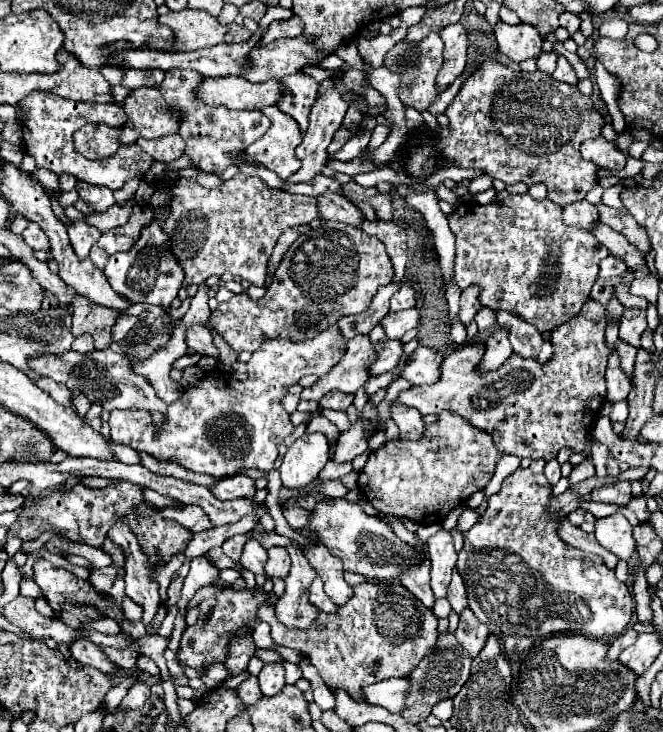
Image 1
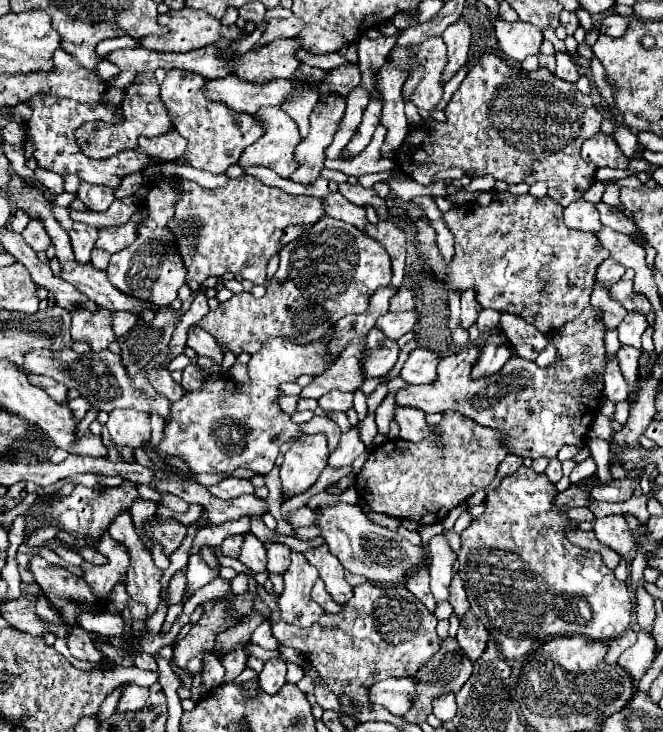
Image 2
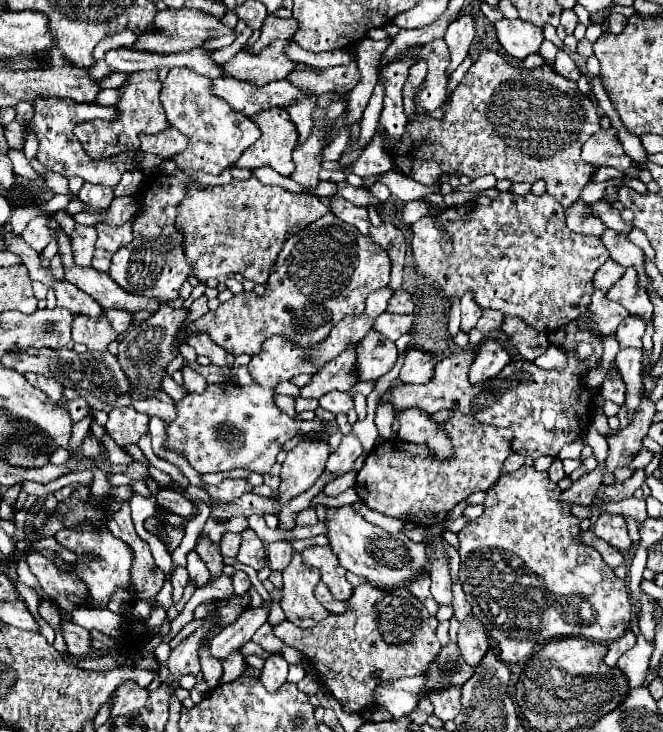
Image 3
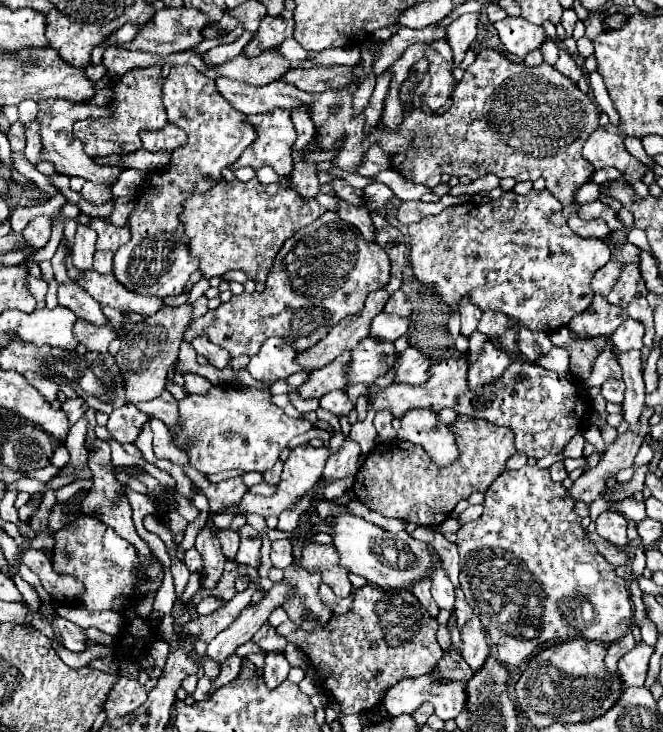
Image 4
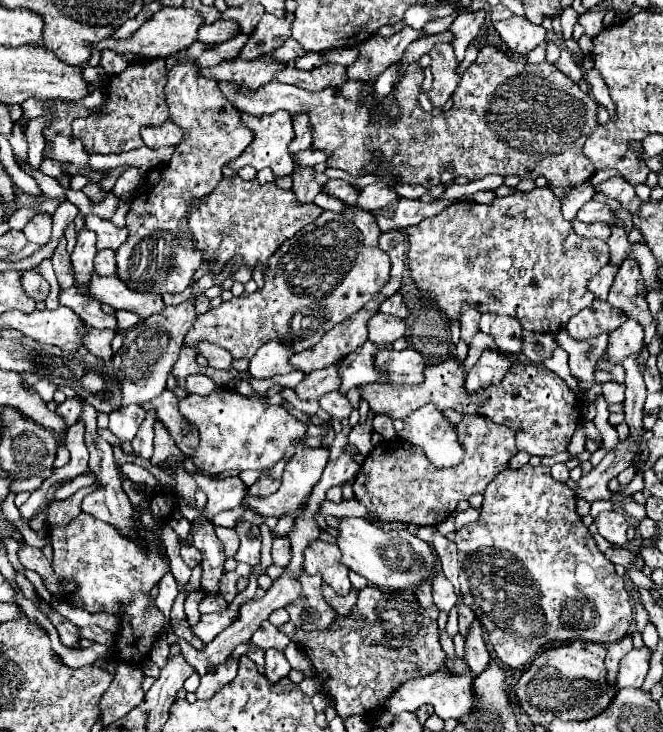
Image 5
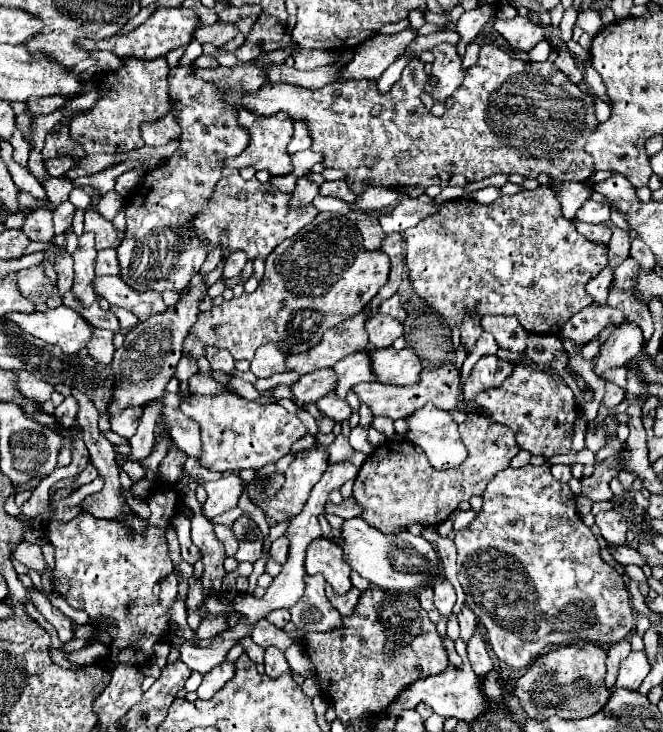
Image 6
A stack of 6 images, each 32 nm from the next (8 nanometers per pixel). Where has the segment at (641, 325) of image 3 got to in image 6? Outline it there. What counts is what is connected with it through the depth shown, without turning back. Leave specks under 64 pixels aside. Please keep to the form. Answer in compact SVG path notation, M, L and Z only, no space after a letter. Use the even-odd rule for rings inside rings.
M624 322L620 324L606 340L604 348L600 350L600 354L594 360L594 372L606 372L610 368L618 368L624 366L628 360L632 360L644 346L644 336L642 330L632 324L632 322Z

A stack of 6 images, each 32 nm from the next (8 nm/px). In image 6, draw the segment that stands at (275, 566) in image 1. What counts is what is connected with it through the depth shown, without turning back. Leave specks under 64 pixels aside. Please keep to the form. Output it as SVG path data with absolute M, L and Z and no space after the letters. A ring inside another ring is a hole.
M280 536L272 542L272 548L270 548L270 556L274 562L278 564L284 564L288 560L288 538L286 536Z

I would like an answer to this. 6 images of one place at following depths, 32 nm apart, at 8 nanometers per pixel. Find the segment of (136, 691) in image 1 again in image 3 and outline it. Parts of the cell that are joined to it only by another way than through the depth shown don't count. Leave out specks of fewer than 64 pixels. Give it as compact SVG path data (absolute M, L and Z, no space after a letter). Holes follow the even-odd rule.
M124 682L114 692L112 716L124 716L128 712L140 710L148 700L148 690L140 688L136 682Z

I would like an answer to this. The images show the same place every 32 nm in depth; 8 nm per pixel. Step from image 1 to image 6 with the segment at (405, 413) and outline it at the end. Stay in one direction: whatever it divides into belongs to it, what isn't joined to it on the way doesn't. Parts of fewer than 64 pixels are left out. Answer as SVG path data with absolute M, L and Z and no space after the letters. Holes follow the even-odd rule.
M426 404L410 414L406 422L406 438L424 450L436 470L456 468L464 462L466 448L460 440L458 424L448 412Z

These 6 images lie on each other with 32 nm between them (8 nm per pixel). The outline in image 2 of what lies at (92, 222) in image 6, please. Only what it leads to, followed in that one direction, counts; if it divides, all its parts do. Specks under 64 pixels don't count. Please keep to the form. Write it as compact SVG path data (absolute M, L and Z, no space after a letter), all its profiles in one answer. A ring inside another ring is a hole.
M142 208L142 210L136 210L132 214L132 218L124 224L124 226L116 226L116 228L102 228L100 230L100 238L96 242L98 248L114 254L114 252L120 252L124 248L128 248L134 240L136 240L136 230L138 230L138 224L148 216L148 210Z

